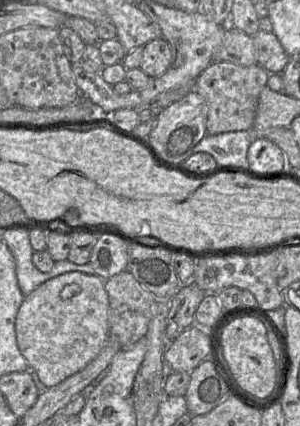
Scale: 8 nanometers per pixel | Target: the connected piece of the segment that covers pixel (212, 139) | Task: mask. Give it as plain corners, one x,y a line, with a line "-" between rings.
253,130
206,134
193,153
209,153
221,167
248,168
248,149
253,139

